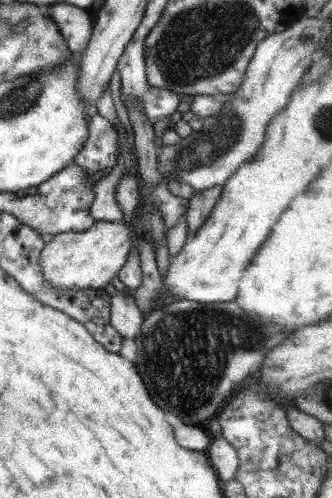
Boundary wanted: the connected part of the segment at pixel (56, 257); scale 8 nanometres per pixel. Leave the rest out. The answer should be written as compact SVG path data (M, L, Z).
M95 222L84 232L64 232L54 236L51 242L45 244L40 255L40 266L46 282L50 282L54 288L106 288L112 278L118 276L130 249L134 248L131 238L142 235L136 222Z

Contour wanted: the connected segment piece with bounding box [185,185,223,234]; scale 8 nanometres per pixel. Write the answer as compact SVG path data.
M216 185L208 190L198 191L189 199L189 208L185 214L189 233L196 234L196 231L207 223L212 209L220 200L222 188L223 185Z

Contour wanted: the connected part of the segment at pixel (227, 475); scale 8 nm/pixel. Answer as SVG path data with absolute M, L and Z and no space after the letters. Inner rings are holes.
M214 436L206 454L221 482L230 482L234 479L240 466L240 459L236 449L223 436Z

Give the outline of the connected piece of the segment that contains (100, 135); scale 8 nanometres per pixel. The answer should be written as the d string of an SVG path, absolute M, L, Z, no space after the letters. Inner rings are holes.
M95 115L88 120L89 139L76 155L74 163L88 176L102 176L104 170L110 173L118 164L118 134L114 124L106 116Z

